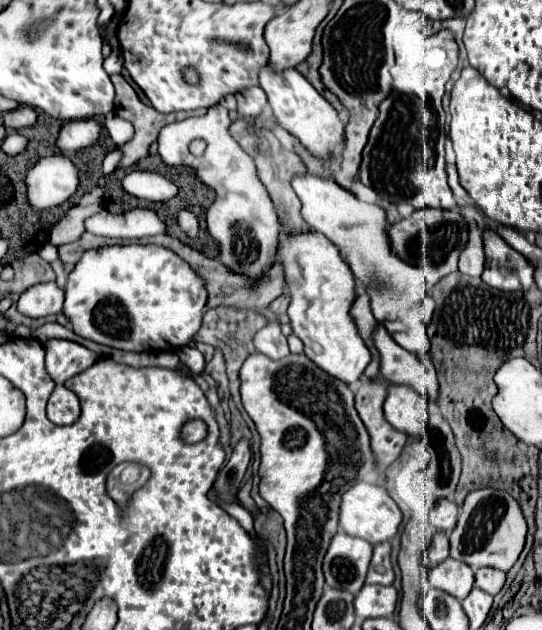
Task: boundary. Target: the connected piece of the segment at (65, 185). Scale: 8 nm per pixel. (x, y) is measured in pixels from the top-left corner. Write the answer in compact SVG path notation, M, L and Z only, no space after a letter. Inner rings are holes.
M48 156L36 162L28 174L26 174L26 186L28 186L28 202L36 210L52 208L64 202L64 196L70 196L70 190L76 190L78 184L78 170L66 156Z

